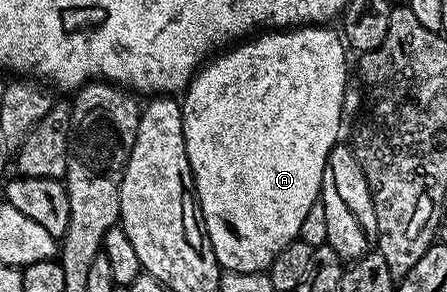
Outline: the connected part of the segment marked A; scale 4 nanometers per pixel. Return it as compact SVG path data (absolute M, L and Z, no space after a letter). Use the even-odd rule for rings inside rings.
M327 25L298 26L286 30L260 32L223 52L217 53L207 64L196 71L195 78L183 91L180 111L182 112L182 132L186 144L186 156L190 160L192 179L196 185L196 199L200 201L200 214L204 217L204 227L210 236L214 256L225 271L258 272L267 271L268 265L276 259L278 252L300 237L302 220L306 220L310 208L320 197L320 185L330 152L337 146L340 134L340 118L345 117L344 94L350 88L348 82L348 54L346 43L339 33Z

